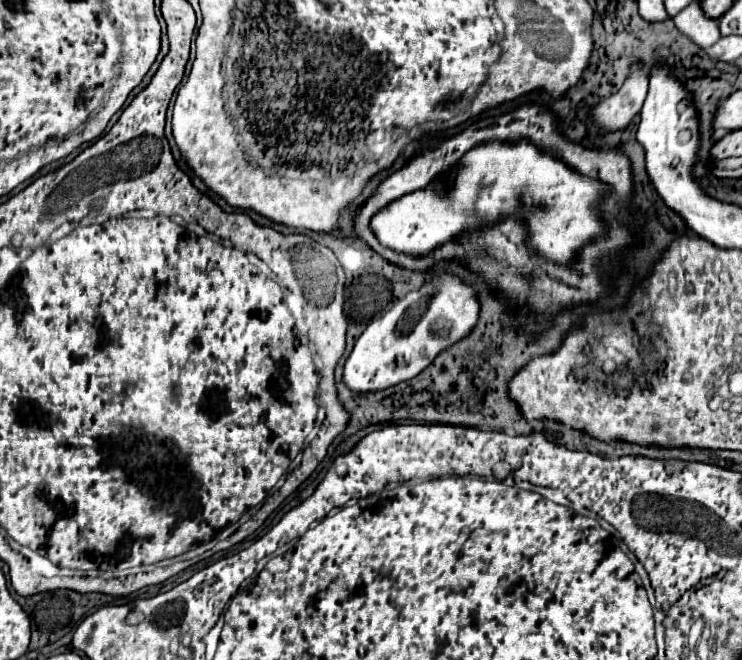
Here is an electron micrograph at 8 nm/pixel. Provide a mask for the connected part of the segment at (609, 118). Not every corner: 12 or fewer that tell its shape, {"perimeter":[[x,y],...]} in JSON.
{"perimeter":[[633,65],[623,87],[595,107],[609,131],[623,129],[647,95],[645,69]]}

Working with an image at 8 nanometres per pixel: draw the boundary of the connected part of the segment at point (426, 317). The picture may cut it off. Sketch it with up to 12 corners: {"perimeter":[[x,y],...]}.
{"perimeter":[[453,275],[433,277],[361,333],[345,387],[413,379],[477,323]]}

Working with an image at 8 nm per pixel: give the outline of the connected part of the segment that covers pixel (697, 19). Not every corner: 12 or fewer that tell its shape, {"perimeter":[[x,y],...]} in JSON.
{"perimeter":[[697,1],[673,21],[703,49],[721,37],[719,19],[705,17]]}

